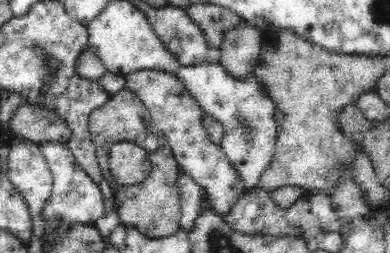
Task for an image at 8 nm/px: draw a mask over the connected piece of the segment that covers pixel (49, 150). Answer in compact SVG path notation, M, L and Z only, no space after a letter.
M49 142L39 145L48 169L52 175L52 192L49 199L42 205L43 220L59 220L57 226L75 226L77 224L93 225L104 212L105 202L101 188L76 163L73 152L64 142Z

